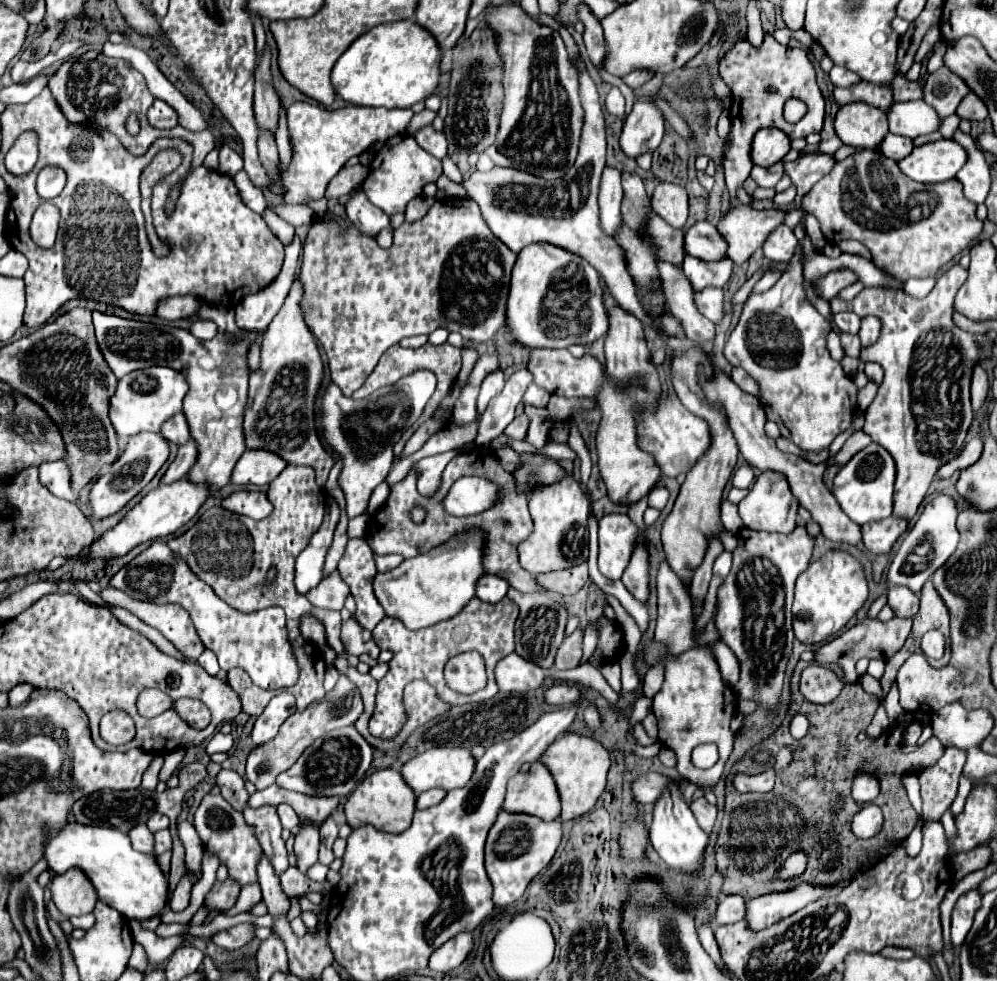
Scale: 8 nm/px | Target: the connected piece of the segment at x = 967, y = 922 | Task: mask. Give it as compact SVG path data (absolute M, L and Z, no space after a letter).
M977 889L961 895L959 901L953 907L953 913L951 913L953 915L953 921L951 921L953 931L957 931L957 933L967 931L971 927L971 923L973 923L977 907L981 907L981 897L979 897Z

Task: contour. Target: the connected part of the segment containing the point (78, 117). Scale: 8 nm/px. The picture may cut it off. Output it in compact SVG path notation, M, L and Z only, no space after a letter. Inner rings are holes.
M87 51L79 57L73 57L69 61L65 61L55 75L49 81L49 91L53 93L53 99L57 101L59 109L63 111L65 119L73 125L83 125L83 127L91 127L91 129L99 129L99 131L111 131L113 135L117 135L117 139L125 145L125 149L131 155L145 155L147 149L151 147L151 143L159 137L179 137L183 141L189 141L189 145L195 147L195 163L193 167L203 165L205 155L215 147L215 139L211 131L201 131L201 133L191 133L191 131L181 131L181 127L171 129L171 131L161 131L155 129L147 123L147 109L151 107L151 103L155 101L155 97L149 93L145 79L139 71L131 69L131 65L119 65L119 61L115 59L107 59L101 53L95 51ZM135 113L141 125L141 131L133 137L127 133L125 129L125 121L127 117Z

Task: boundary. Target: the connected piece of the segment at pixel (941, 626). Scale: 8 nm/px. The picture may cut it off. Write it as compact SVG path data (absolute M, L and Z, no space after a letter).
M931 581L925 583L925 587L921 589L919 599L921 599L921 605L919 605L917 615L913 617L913 631L911 631L911 635L907 637L903 649L901 649L895 657L891 657L891 659L887 661L887 665L885 665L885 675L883 675L883 679L881 679L883 695L887 695L889 689L893 687L899 667L901 667L913 653L919 653L919 641L921 641L921 637L923 637L927 631L937 629L937 631L941 631L943 637L947 639L947 647L945 647L945 655L943 655L943 659L929 661L929 664L932 667L939 669L946 665L950 659L949 611L947 611L947 607L945 607L943 599L939 599L939 593L935 591L935 587L933 587Z

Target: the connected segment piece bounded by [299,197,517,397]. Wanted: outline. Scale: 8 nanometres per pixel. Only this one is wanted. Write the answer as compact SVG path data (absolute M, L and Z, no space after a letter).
M461 197L437 199L423 219L403 223L395 229L395 239L389 249L381 249L375 239L361 235L353 225L341 229L333 219L313 219L299 269L299 281L303 285L301 305L309 329L327 355L333 383L351 397L391 345L403 337L429 335L439 327L461 333L465 341L489 341L505 325L505 303L515 257L489 231L477 203Z

